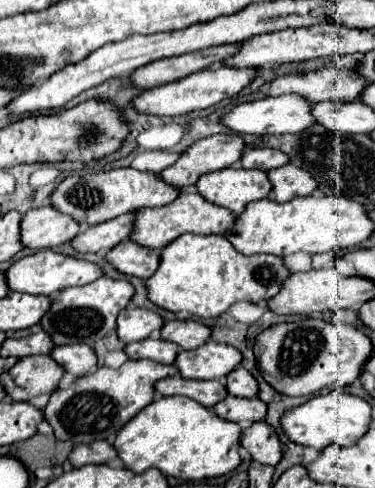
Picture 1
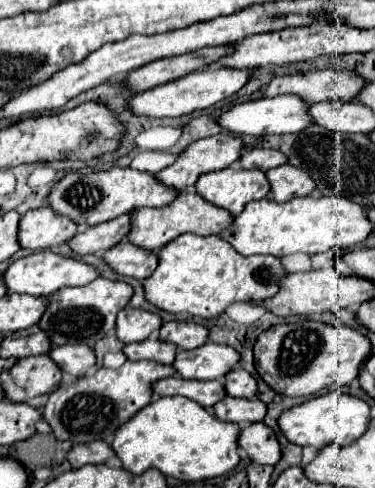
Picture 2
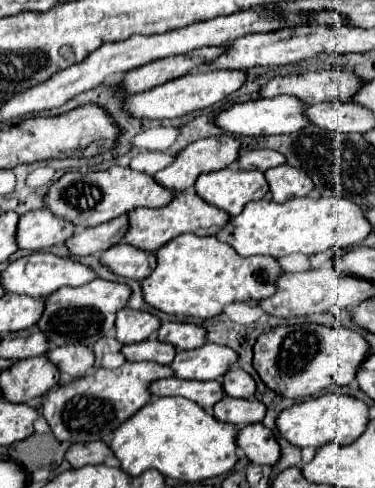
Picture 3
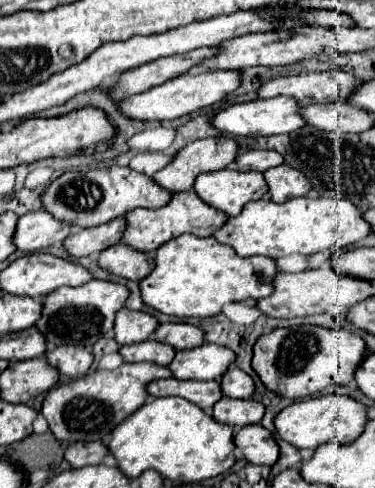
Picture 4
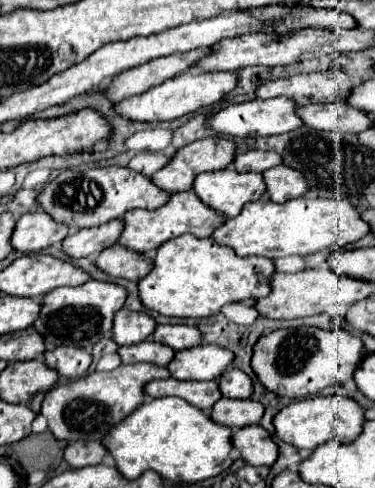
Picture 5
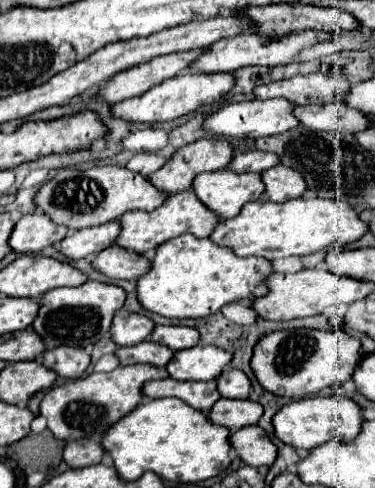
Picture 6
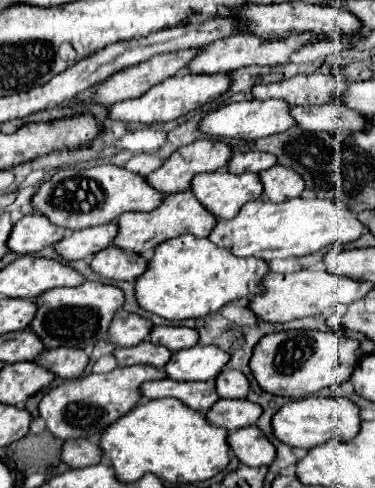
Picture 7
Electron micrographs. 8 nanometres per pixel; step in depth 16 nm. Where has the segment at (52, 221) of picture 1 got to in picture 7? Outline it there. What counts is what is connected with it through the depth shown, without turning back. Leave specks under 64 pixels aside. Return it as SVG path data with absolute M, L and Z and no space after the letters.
M26 214L18 220L8 236L8 248L16 254L34 254L52 246L64 236L64 228L56 228L50 220L36 214Z

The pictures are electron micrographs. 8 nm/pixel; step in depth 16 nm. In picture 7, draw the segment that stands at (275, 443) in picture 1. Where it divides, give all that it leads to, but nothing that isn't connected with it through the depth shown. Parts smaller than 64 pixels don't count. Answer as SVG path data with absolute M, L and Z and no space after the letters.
M256 426L230 432L228 446L234 452L234 456L246 466L268 466L272 464L272 456L276 456L272 444Z

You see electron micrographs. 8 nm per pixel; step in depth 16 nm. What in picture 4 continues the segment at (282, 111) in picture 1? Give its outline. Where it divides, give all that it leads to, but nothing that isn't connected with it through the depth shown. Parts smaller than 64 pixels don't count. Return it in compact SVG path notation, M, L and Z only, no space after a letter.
M276 96L270 100L252 100L252 102L242 102L242 104L232 104L218 114L210 118L212 128L216 128L220 134L232 136L232 138L244 138L244 136L274 136L274 134L288 134L304 126L302 116L298 114L300 104L288 96Z

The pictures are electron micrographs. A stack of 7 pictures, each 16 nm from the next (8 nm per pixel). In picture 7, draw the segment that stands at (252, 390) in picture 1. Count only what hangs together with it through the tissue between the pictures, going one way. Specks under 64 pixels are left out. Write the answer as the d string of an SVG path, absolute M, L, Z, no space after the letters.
M224 368L224 372L216 376L216 392L220 398L246 398L248 390L248 380L238 370Z

